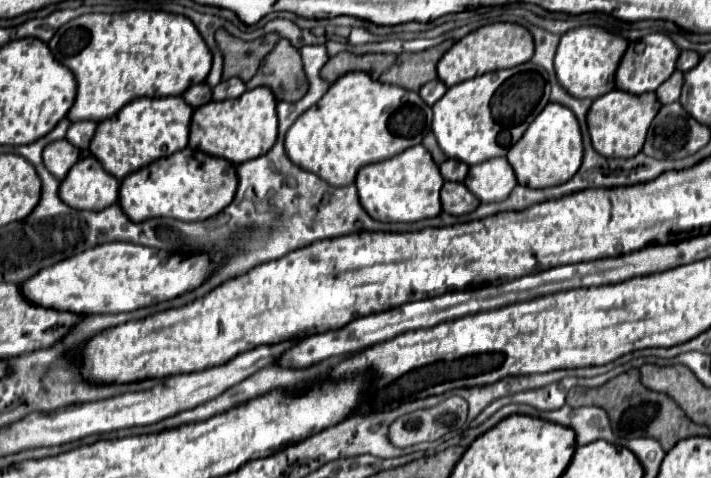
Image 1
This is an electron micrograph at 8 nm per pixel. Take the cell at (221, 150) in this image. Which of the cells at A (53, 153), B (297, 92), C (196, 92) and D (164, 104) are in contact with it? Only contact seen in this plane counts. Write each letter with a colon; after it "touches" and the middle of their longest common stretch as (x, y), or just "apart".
A: apart
B: touches (268, 90)
C: touches (203, 104)
D: touches (189, 128)

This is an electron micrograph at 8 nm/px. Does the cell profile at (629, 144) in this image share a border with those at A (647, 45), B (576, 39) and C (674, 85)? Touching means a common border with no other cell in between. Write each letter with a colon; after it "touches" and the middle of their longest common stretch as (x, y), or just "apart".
A: touches (632, 93)
B: touches (603, 94)
C: touches (657, 98)

